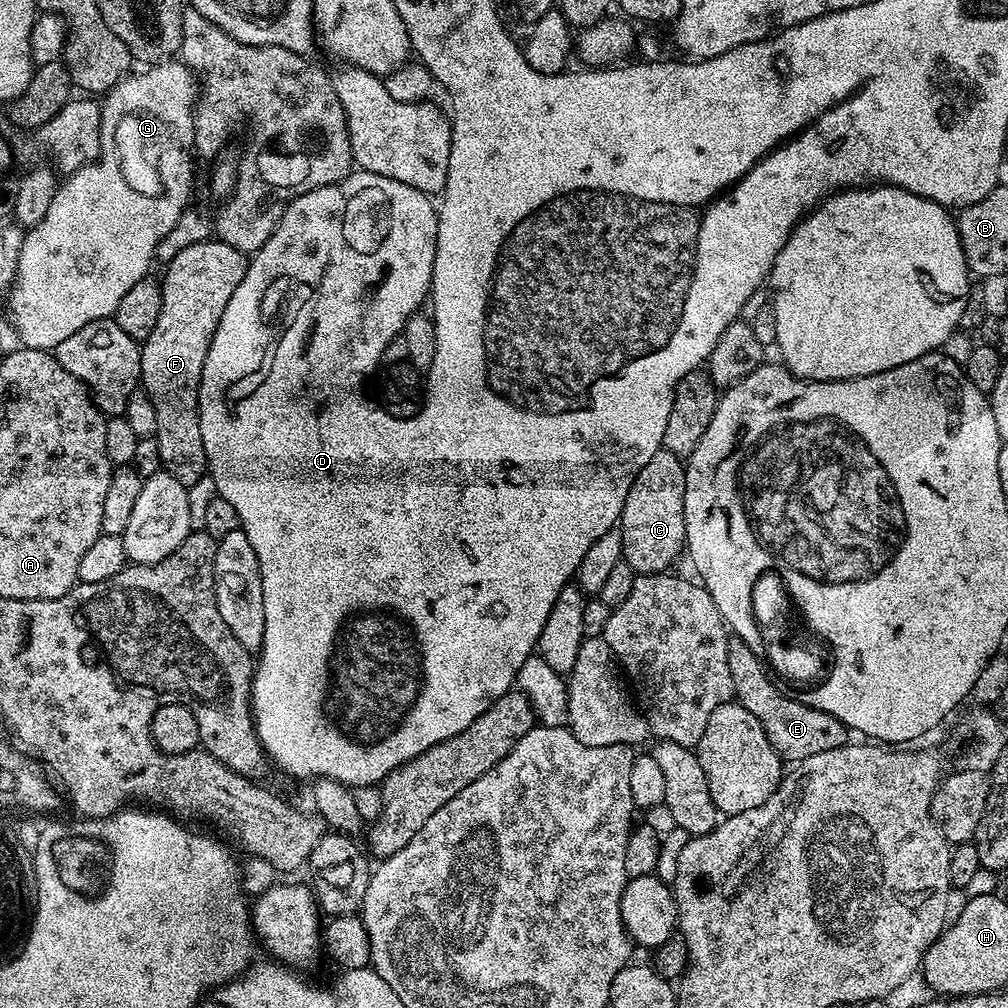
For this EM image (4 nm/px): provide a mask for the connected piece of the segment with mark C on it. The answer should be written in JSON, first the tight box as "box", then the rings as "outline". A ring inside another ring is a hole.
{"box":[618,446,686,576],"outline":[[[661,446],[638,470],[622,514],[618,521],[618,531],[622,538],[622,559],[642,576],[659,576],[667,573],[686,548],[686,518],[684,517],[684,499],[686,498],[685,461]]]}

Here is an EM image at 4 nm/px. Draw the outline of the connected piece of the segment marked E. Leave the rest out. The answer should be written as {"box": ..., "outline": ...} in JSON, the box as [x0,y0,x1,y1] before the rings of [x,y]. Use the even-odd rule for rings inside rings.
{"box":[728,638,849,762],"outline":[[[739,638],[729,639],[728,661],[730,678],[734,678],[735,699],[742,706],[746,706],[746,710],[750,710],[754,718],[758,718],[762,730],[766,730],[766,738],[770,738],[770,746],[774,746],[774,750],[785,761],[799,762],[814,754],[822,754],[822,750],[834,750],[849,743],[849,729],[838,718],[834,718],[829,712],[798,702],[787,691],[780,689],[779,692],[768,681],[769,673],[766,671],[765,661],[757,652],[750,650],[746,642]]]}

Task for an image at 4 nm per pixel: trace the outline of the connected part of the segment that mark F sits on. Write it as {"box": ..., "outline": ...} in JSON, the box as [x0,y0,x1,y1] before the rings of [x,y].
{"box":[140,238,249,488],"outline":[[[215,238],[199,240],[182,249],[174,259],[167,261],[162,281],[162,314],[158,314],[158,326],[142,341],[140,350],[140,384],[144,395],[150,398],[156,415],[156,435],[154,437],[160,451],[163,471],[169,472],[184,488],[194,486],[198,478],[208,472],[208,459],[204,453],[200,430],[200,374],[208,353],[208,343],[216,332],[218,322],[226,310],[226,302],[238,290],[238,282],[248,269],[249,257],[234,250],[226,242]]]}

